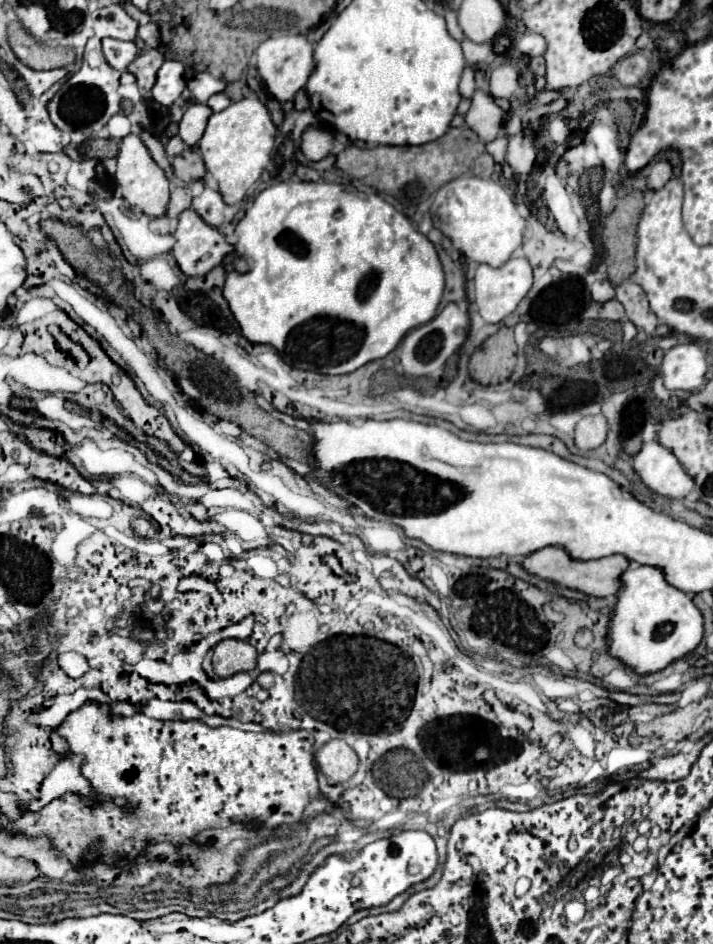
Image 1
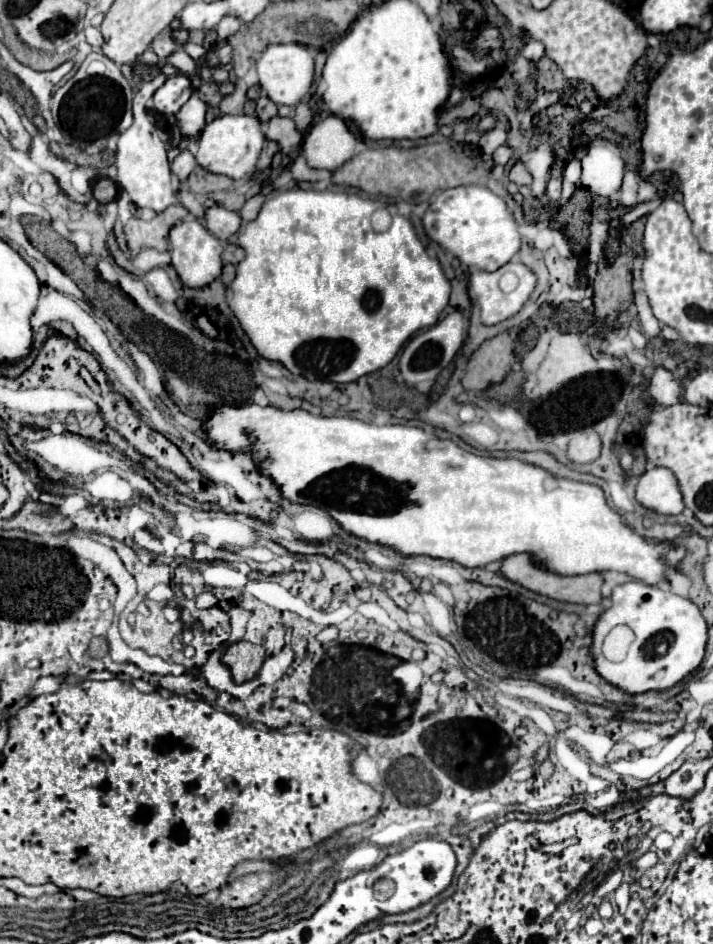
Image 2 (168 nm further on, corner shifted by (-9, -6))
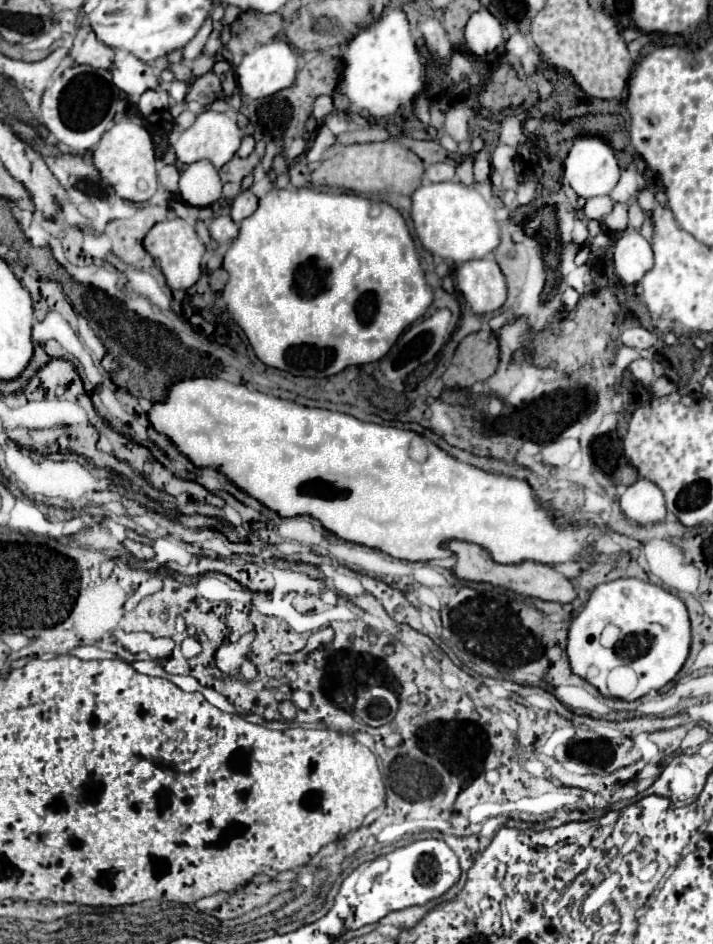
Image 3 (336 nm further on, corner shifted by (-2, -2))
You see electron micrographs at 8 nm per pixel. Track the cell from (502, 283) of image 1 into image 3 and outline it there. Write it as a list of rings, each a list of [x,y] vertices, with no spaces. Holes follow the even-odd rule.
[[[493,258],[463,262],[455,280],[457,290],[477,314],[499,310],[507,298],[505,276]]]

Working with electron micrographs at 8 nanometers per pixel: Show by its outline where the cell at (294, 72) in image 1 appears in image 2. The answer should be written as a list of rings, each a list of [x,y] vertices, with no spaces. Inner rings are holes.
[[[276,44],[264,50],[260,60],[256,62],[256,70],[260,78],[260,88],[268,94],[272,102],[296,106],[310,92],[314,80],[314,58],[302,44]]]

